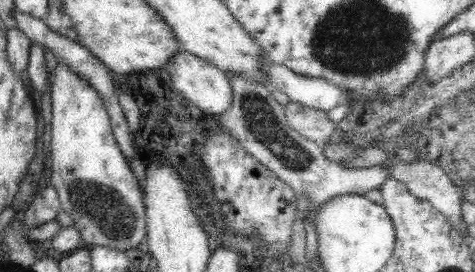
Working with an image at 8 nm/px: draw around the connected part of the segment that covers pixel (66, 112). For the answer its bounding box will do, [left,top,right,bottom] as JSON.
[51,62,146,250]

